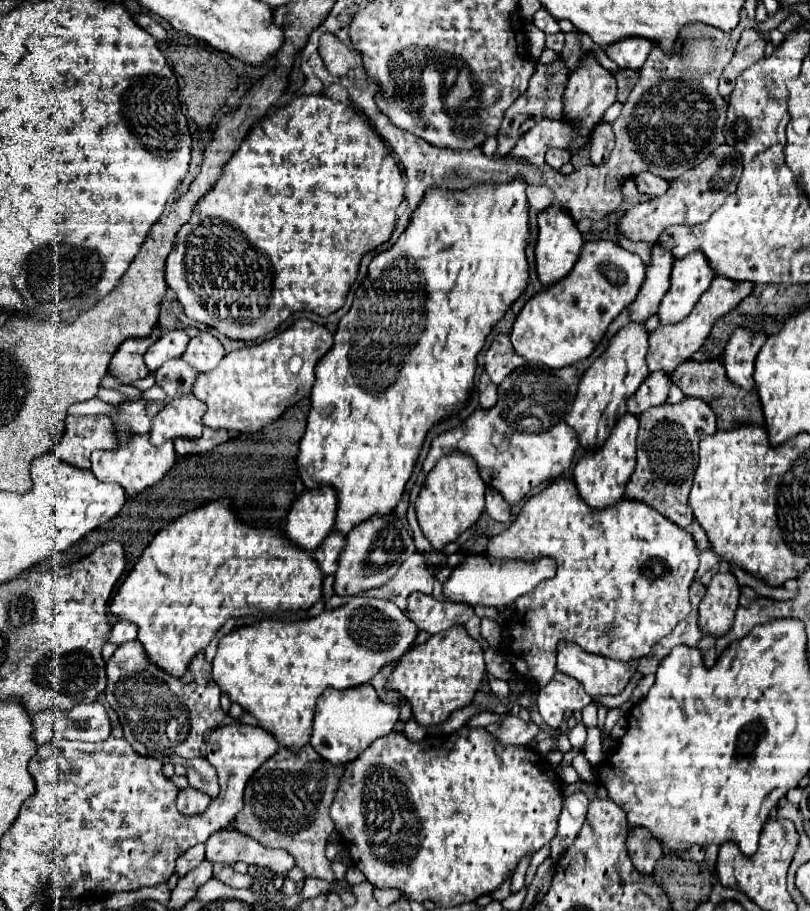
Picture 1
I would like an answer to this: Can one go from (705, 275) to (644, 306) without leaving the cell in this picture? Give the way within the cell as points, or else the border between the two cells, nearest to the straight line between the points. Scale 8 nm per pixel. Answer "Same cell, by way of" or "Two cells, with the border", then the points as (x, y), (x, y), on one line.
Two cells, with the border (657, 314), (659, 310), (659, 305), (661, 304), (663, 297), (665, 296), (666, 290), (668, 290), (669, 288), (670, 270), (672, 269), (674, 260)

